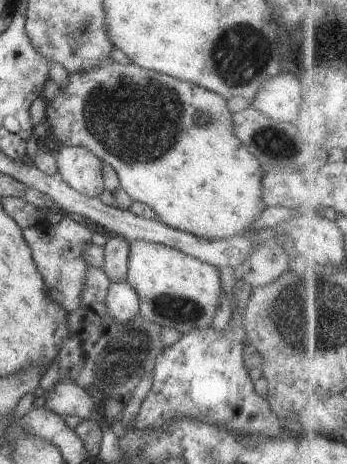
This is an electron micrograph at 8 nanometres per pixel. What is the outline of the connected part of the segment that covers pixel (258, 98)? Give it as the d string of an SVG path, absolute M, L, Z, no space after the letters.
M291 73L263 82L250 104L277 121L296 122L301 105L301 83Z

